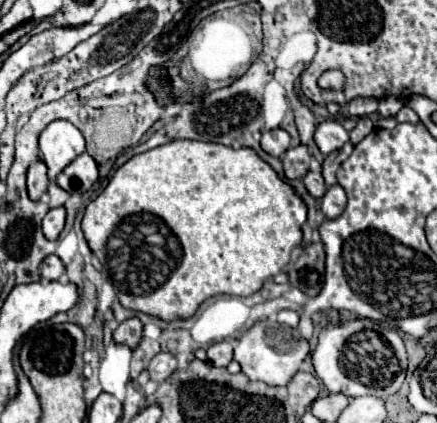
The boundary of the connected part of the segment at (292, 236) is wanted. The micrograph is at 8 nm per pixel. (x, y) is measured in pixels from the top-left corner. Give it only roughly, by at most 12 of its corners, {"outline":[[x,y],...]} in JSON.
{"outline":[[253,149],[133,155],[81,229],[125,309],[191,317],[289,263]]}

